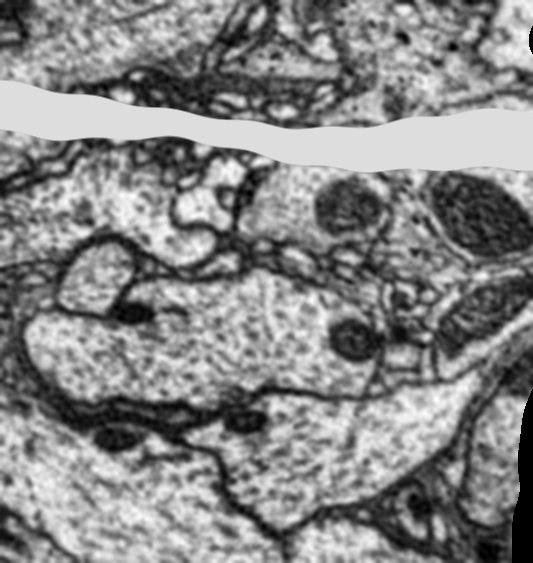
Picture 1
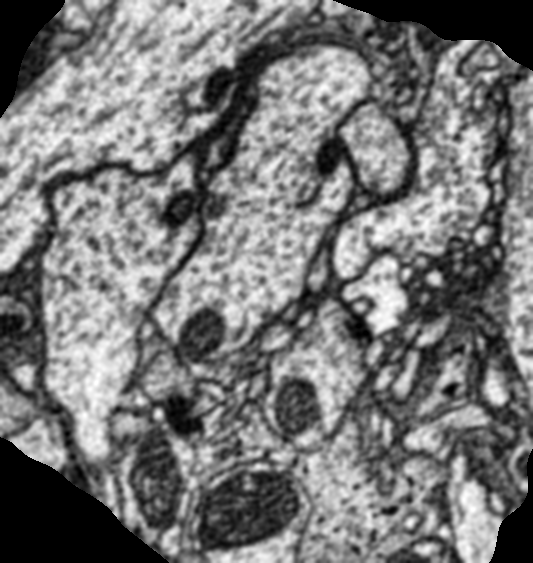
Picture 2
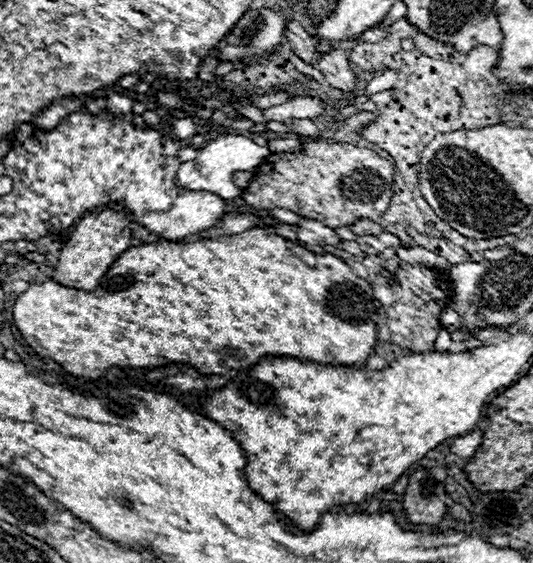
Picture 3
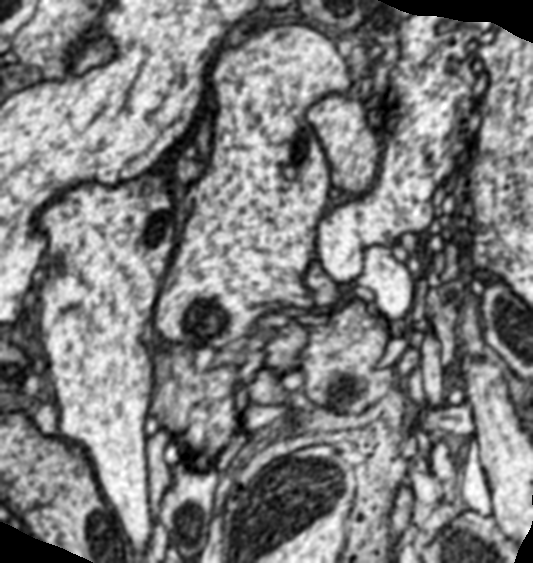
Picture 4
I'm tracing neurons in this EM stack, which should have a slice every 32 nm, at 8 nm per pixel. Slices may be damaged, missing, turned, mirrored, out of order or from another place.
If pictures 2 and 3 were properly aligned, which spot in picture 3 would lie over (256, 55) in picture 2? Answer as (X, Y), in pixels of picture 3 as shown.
(74, 388)

